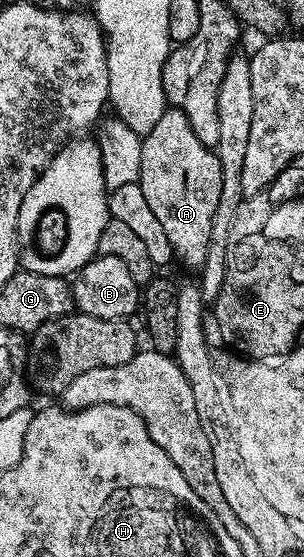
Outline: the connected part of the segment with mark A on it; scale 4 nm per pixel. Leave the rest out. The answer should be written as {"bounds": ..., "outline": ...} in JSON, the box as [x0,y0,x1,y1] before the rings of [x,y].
{"bounds":[140,107,222,268],"outline":[[[172,107],[166,108],[141,145],[140,191],[162,224],[178,262],[198,268],[209,250],[211,224],[222,191],[222,167],[216,152],[199,141],[187,115]]]}

